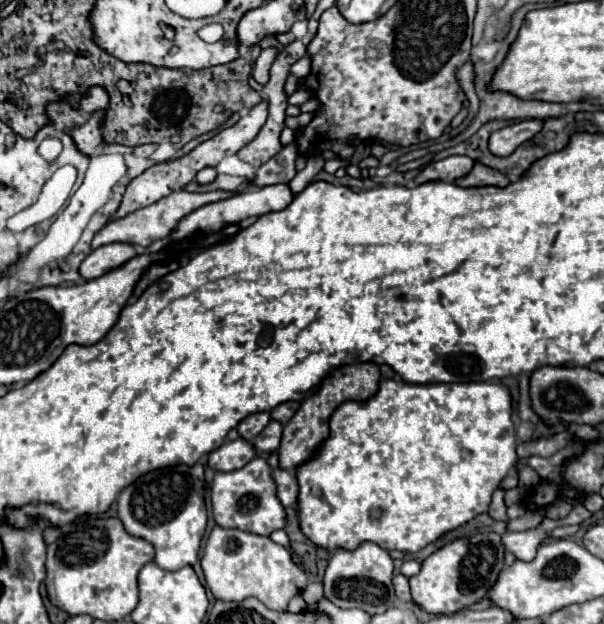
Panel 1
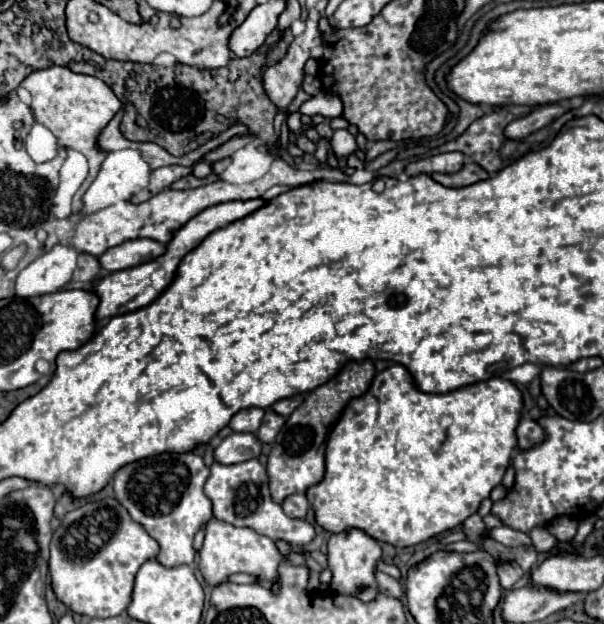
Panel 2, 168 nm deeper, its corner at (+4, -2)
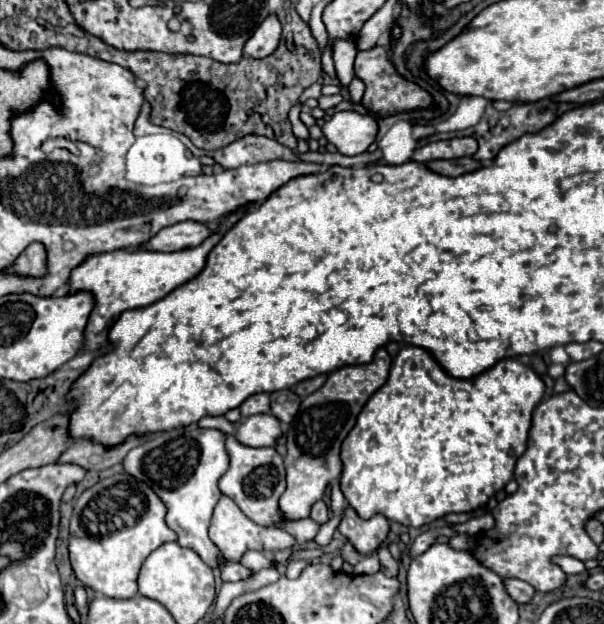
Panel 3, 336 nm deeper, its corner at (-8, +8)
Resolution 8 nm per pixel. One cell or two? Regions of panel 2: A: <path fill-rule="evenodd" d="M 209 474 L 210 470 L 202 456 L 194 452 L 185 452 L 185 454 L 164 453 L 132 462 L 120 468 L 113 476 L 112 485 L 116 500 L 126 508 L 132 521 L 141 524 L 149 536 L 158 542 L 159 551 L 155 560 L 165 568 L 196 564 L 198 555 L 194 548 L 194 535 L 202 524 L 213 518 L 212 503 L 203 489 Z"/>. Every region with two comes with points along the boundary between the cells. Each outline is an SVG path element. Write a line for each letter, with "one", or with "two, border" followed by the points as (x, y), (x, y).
A: one

